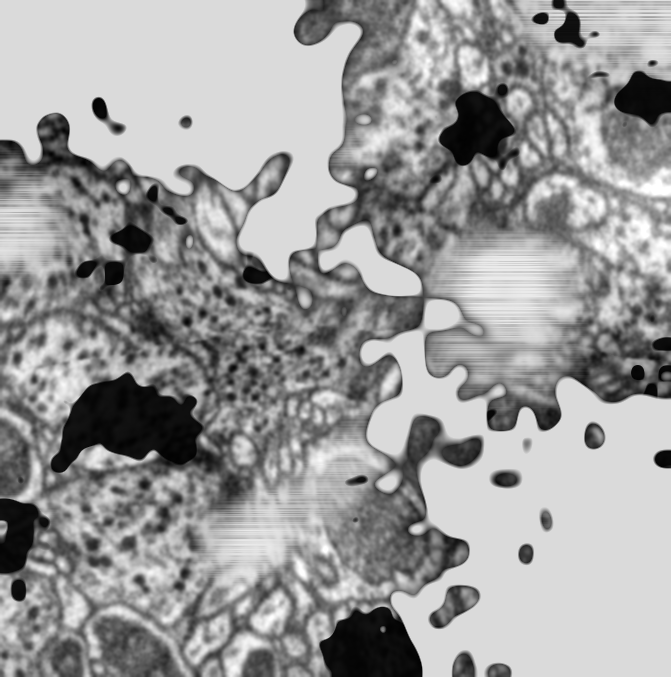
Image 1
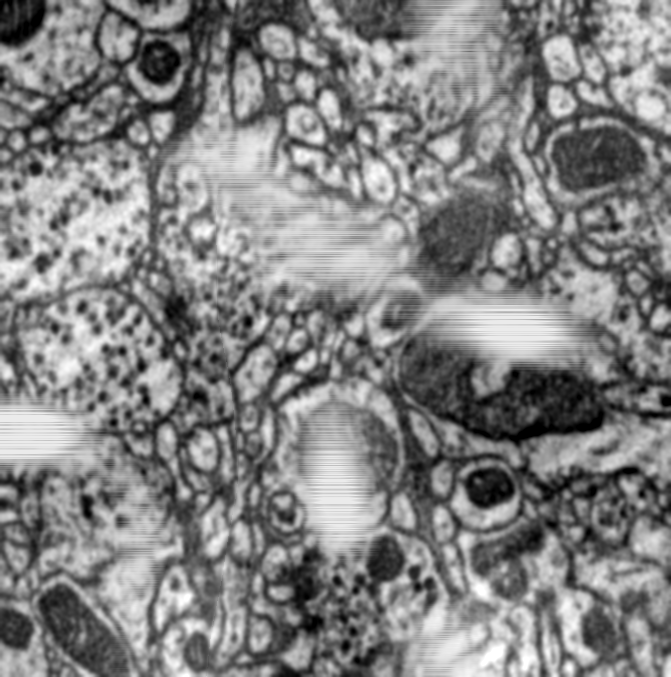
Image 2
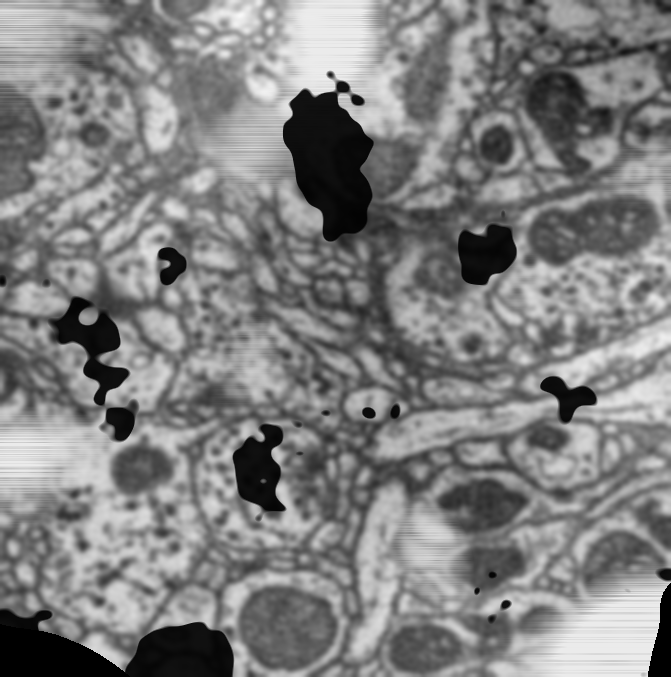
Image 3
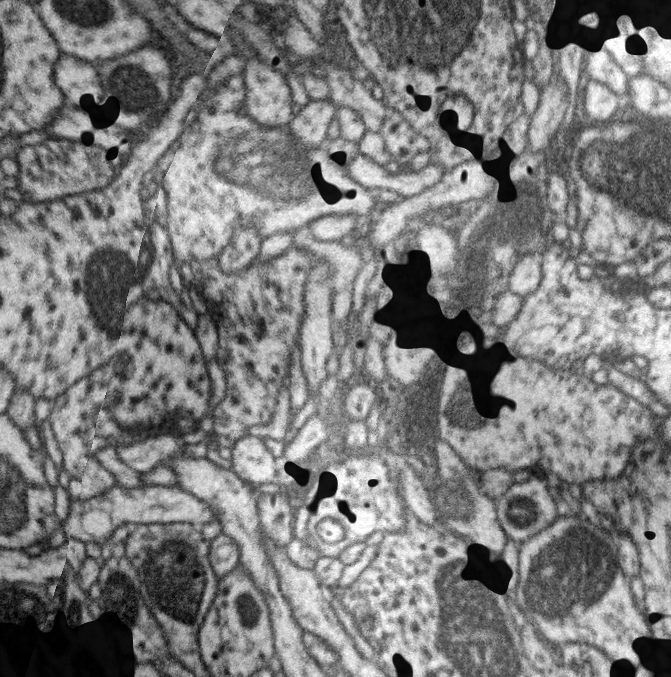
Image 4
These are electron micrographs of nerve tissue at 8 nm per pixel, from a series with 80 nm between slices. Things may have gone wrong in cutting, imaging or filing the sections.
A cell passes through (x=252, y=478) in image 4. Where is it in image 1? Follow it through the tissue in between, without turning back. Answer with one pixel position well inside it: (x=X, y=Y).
(x=243, y=453)

